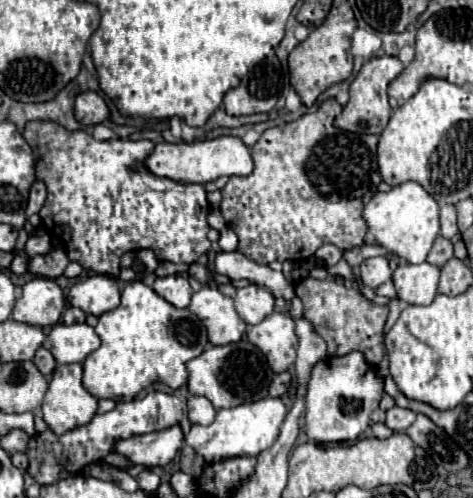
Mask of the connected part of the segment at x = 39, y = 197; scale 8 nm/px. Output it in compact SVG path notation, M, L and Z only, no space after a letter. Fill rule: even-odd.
M37 180L37 182L31 186L31 192L29 192L29 204L27 204L27 210L25 210L27 218L33 216L33 214L37 214L37 212L41 210L41 204L45 202L45 196L47 196L45 184Z

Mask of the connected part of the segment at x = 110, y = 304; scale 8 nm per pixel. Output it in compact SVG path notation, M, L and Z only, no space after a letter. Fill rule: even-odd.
M89 276L83 282L77 282L69 290L69 302L71 306L81 308L85 314L95 314L101 316L103 312L109 312L117 308L119 304L119 284L111 276Z

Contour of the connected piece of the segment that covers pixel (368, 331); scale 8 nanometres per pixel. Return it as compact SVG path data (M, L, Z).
M303 278L295 282L295 292L303 302L303 316L315 326L317 334L327 342L329 356L345 356L353 350L365 354L367 362L377 366L385 354L383 348L383 328L387 322L389 308L371 304L361 296L357 288L347 290L333 280Z

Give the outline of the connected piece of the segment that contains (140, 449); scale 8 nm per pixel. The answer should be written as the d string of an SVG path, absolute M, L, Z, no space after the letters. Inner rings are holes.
M175 425L169 430L149 432L143 436L133 436L129 440L119 440L115 446L115 452L125 454L133 464L143 464L147 468L165 466L181 450L183 436L180 425ZM167 434L170 434L171 445L165 442L165 438L169 438ZM177 439L181 439L181 442L177 442Z

